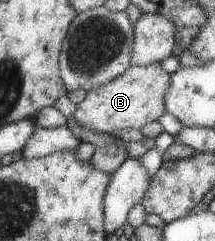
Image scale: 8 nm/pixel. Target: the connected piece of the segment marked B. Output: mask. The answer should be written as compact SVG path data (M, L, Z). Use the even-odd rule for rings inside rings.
M160 62L130 66L124 75L88 91L86 98L77 104L70 119L93 132L116 133L124 128L141 129L145 124L157 121L165 114L166 94L171 88L171 73Z

